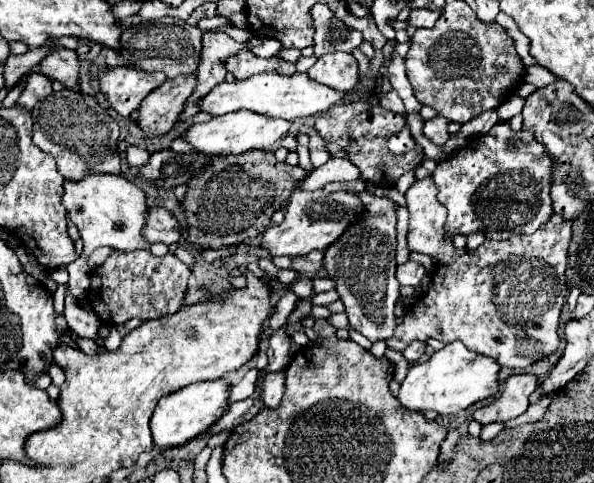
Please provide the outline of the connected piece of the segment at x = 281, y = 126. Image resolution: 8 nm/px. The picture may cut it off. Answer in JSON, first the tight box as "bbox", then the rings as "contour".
{"bbox":[179,111,289,155],"contour":[[[235,111],[213,117],[207,123],[193,123],[179,137],[191,143],[193,149],[203,155],[239,155],[249,149],[271,149],[271,145],[279,141],[287,133],[287,129],[289,121],[285,119],[269,119],[253,111]]]}

